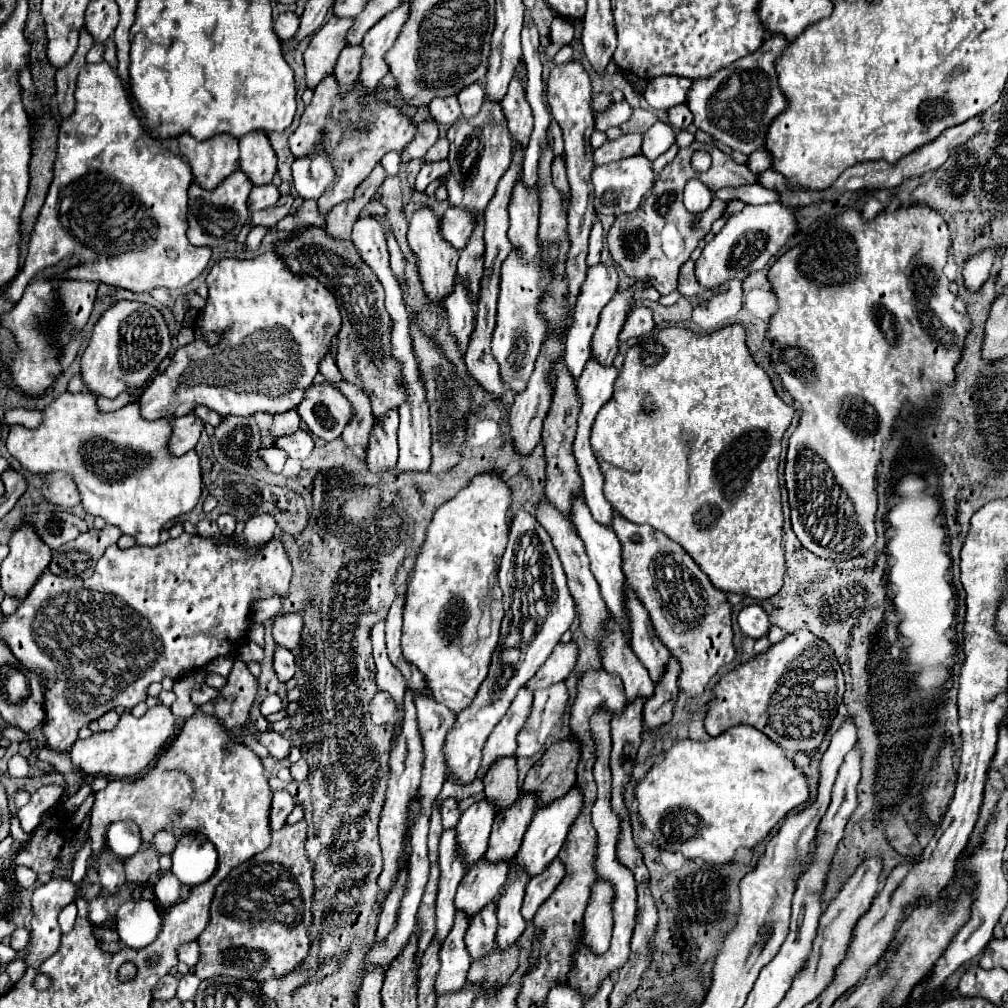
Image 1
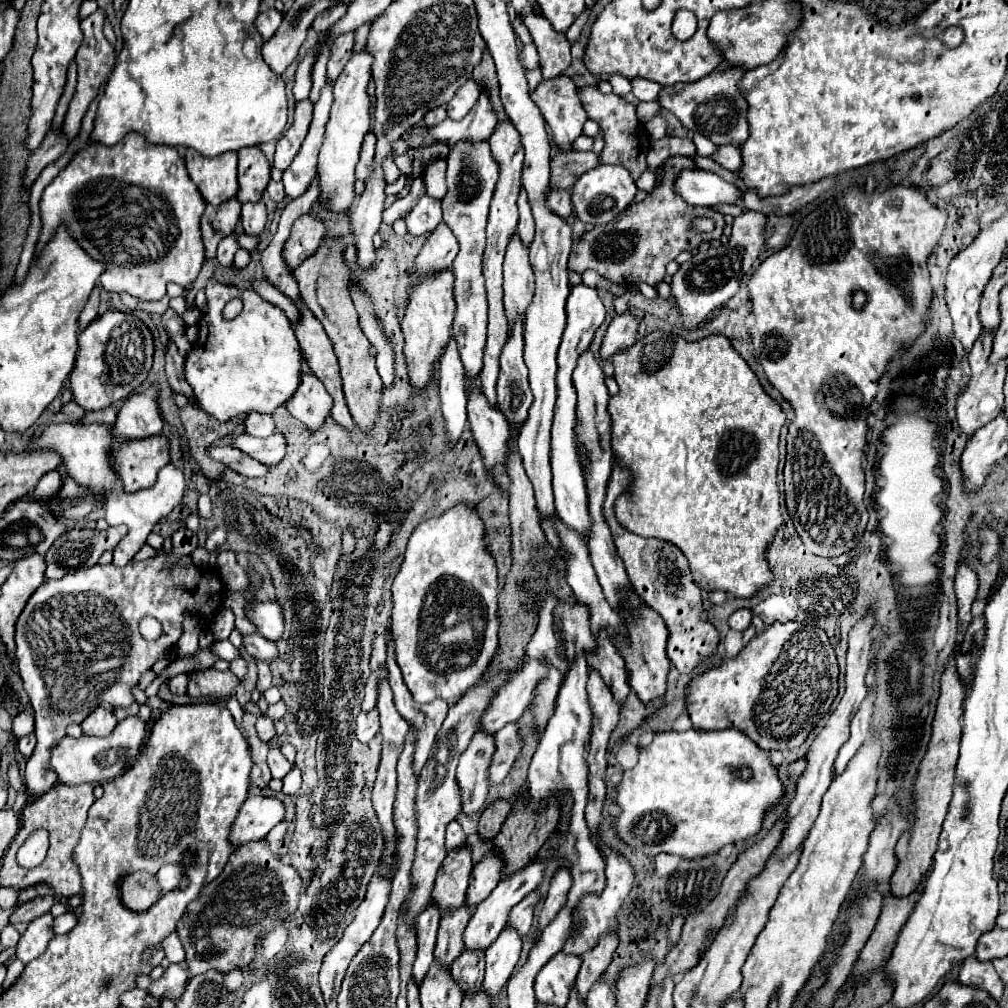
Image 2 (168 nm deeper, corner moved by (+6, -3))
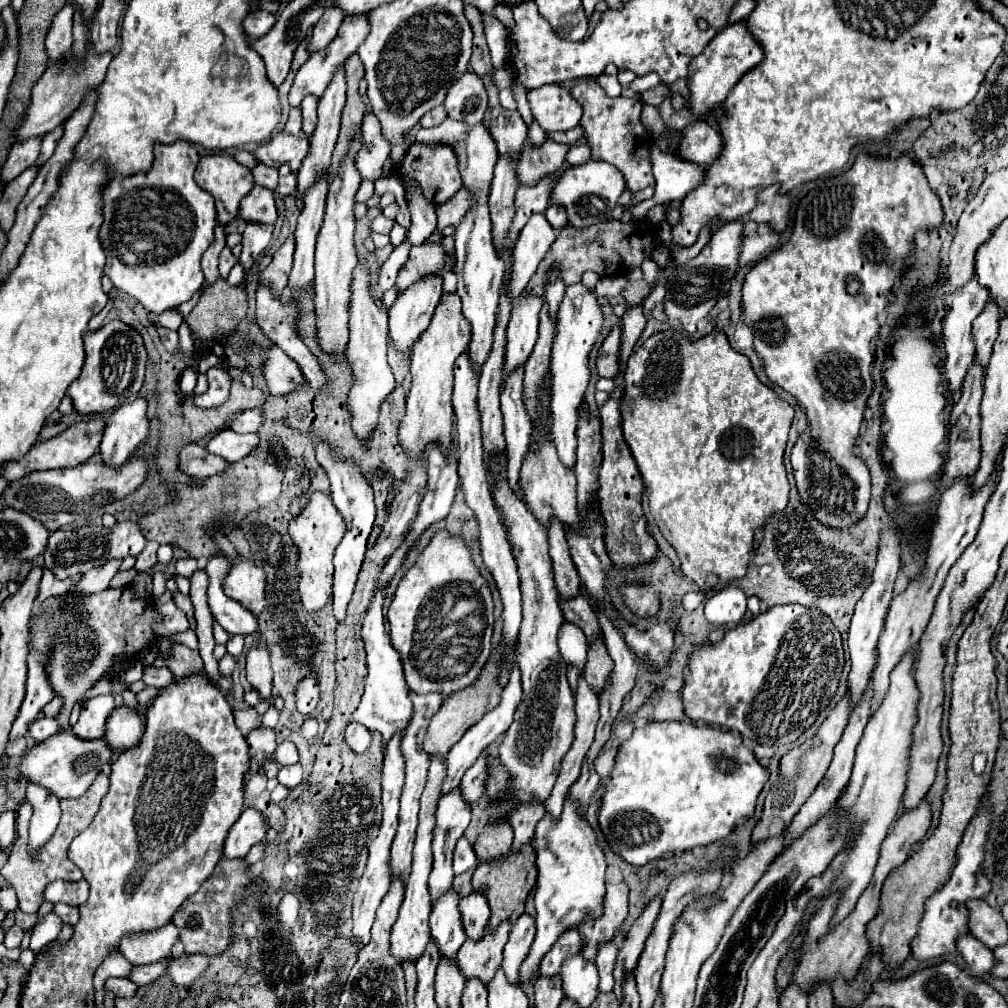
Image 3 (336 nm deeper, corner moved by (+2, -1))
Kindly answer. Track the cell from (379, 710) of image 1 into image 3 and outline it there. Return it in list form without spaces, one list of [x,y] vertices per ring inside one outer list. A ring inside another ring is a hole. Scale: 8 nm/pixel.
[[[349,723],[345,729],[345,741],[353,753],[363,753],[369,747],[371,733],[359,727],[359,723]]]

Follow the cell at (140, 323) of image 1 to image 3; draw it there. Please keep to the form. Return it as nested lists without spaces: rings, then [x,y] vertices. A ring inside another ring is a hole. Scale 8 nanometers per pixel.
[[[111,321],[93,333],[85,333],[85,363],[81,375],[71,383],[69,397],[79,415],[95,415],[117,409],[127,399],[137,397],[143,385],[147,351],[141,335],[121,321]]]

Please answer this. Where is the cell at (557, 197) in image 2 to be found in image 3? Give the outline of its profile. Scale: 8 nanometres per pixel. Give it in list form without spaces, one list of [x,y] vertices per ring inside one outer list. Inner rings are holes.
[[[549,205],[549,209],[545,211],[545,217],[547,217],[547,221],[551,223],[551,227],[555,227],[555,229],[563,229],[563,227],[567,227],[567,215],[565,215],[563,207]]]

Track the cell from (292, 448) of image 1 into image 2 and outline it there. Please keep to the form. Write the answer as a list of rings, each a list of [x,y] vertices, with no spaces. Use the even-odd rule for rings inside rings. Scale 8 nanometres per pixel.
[[[245,433],[235,439],[235,447],[261,463],[275,467],[281,463],[281,459],[287,453],[287,439],[283,437],[283,433],[273,433],[267,439],[255,439]]]

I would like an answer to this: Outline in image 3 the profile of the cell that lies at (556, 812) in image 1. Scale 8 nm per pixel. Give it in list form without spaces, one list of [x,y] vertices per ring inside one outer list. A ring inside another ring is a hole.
[[[509,923],[499,925],[495,931],[487,927],[487,937],[483,937],[479,943],[471,943],[471,939],[463,943],[457,955],[457,967],[465,981],[477,977],[485,987],[491,983],[503,963],[503,947],[509,939],[509,929]]]

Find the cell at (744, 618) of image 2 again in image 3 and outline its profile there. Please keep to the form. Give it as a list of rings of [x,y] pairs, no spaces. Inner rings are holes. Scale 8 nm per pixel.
[[[727,585],[723,591],[713,593],[705,605],[705,617],[713,625],[737,625],[747,609],[747,595],[735,587]]]

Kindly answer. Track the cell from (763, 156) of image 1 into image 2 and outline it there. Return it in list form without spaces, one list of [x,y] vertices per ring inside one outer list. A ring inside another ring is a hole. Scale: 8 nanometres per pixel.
[[[719,145],[719,149],[711,155],[713,161],[717,161],[721,167],[739,173],[739,169],[743,167],[743,157],[741,157],[741,149],[733,147],[733,145]]]

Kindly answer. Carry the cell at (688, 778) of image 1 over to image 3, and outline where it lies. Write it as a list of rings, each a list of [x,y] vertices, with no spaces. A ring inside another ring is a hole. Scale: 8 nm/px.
[[[649,721],[645,727],[641,729],[635,729],[631,739],[623,741],[619,747],[617,747],[617,757],[615,757],[615,767],[609,775],[609,781],[605,783],[605,791],[603,791],[603,797],[601,797],[601,809],[599,809],[599,827],[605,835],[605,841],[607,845],[613,849],[613,853],[617,853],[621,859],[625,859],[627,863],[631,865],[647,865],[649,861],[653,859],[659,859],[663,857],[667,851],[689,851],[697,845],[709,845],[717,839],[723,839],[731,833],[733,825],[737,823],[737,819],[741,817],[751,817],[753,811],[755,811],[755,801],[763,789],[763,785],[767,783],[767,769],[763,769],[753,751],[747,749],[743,745],[743,739],[739,735],[733,735],[729,731],[723,731],[723,729],[717,729],[717,727],[711,727],[711,725],[703,725],[703,723],[693,723],[693,721]]]

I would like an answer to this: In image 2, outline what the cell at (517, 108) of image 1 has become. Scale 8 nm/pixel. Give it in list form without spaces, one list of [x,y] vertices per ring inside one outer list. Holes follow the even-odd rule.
[[[505,119],[499,121],[491,139],[489,139],[491,151],[495,161],[499,163],[499,181],[493,193],[493,201],[491,201],[491,209],[489,209],[489,221],[487,221],[487,247],[485,247],[485,255],[483,255],[483,275],[485,275],[485,287],[487,287],[487,303],[489,303],[489,325],[487,325],[487,345],[485,345],[485,355],[483,355],[483,369],[479,373],[481,385],[483,385],[483,393],[489,397],[491,405],[495,405],[495,381],[499,375],[499,349],[503,347],[503,341],[507,339],[507,331],[509,331],[509,323],[505,317],[505,309],[503,309],[503,257],[505,257],[505,249],[507,249],[507,241],[511,237],[511,233],[515,233],[517,229],[517,195],[519,195],[519,185],[521,185],[521,167],[523,167],[523,145],[521,145],[521,137],[515,129],[515,125]]]

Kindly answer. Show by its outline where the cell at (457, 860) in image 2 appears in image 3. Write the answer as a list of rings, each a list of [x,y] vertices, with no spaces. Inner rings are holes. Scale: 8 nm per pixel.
[[[449,891],[443,895],[443,899],[439,899],[439,903],[435,903],[429,919],[429,929],[441,957],[455,961],[459,947],[467,939],[467,935],[463,935],[463,925],[459,919],[459,897],[455,891]]]

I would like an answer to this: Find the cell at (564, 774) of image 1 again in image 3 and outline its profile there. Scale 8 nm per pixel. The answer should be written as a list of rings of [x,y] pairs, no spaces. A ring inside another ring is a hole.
[[[533,845],[523,847],[521,853],[511,853],[507,859],[501,859],[499,863],[479,863],[473,877],[471,877],[471,885],[473,891],[483,893],[489,909],[491,909],[491,919],[489,919],[489,927],[495,929],[497,925],[501,925],[503,921],[509,921],[511,925],[525,913],[525,901],[527,895],[531,893],[533,885],[537,881],[537,869],[535,869],[535,851]]]

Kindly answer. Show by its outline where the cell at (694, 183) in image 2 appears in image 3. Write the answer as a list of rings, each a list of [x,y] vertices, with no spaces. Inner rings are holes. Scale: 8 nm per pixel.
[[[651,143],[649,159],[657,185],[651,199],[634,206],[632,220],[636,222],[644,220],[647,212],[655,205],[663,205],[667,201],[681,201],[687,191],[691,191],[691,187],[697,187],[703,179],[701,165],[681,161],[673,153],[661,151],[657,143]]]

